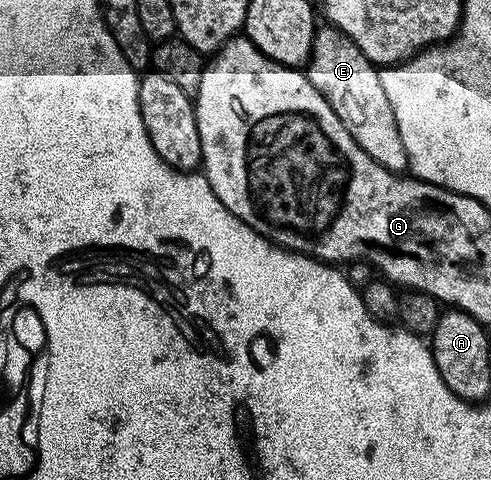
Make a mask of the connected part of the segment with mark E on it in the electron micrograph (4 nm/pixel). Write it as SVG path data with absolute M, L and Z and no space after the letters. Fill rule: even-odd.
M331 26L317 27L306 75L314 90L318 90L318 94L330 102L334 114L338 114L342 126L350 130L354 142L358 142L358 146L362 146L362 150L366 150L374 162L397 174L408 168L406 146L402 146L398 122L394 118L390 98L386 98L386 90L382 90L377 65L368 60L358 46L354 46L349 36Z

